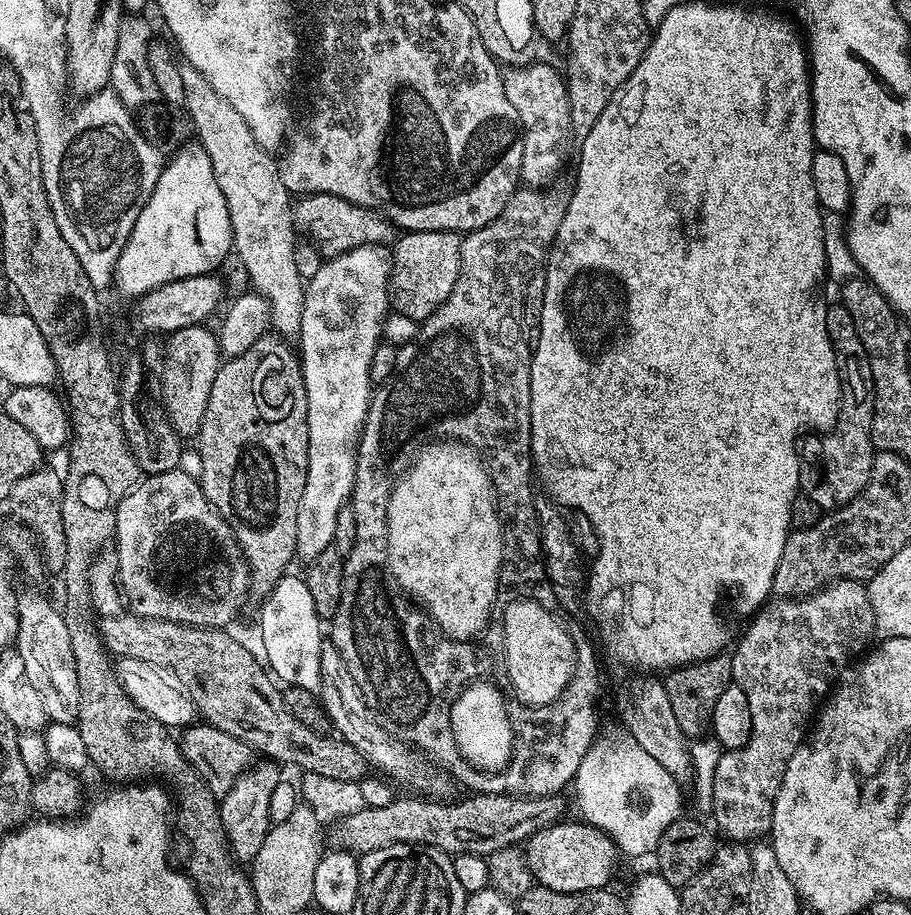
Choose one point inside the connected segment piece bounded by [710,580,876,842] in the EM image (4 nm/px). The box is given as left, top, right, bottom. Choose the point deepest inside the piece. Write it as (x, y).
(785, 661)

